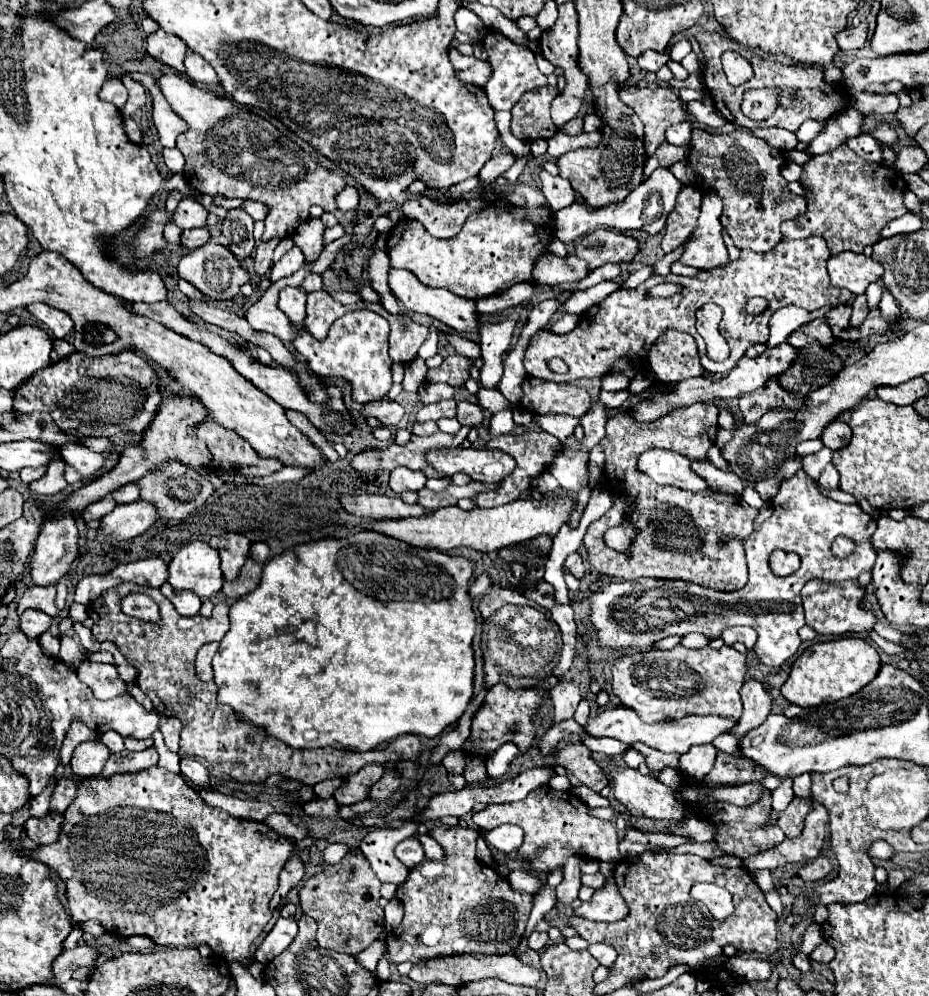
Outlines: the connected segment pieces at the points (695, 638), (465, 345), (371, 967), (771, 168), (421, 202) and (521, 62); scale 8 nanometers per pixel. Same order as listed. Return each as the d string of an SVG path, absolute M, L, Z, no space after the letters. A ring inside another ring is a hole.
M687 634L681 640L681 644L687 646L687 648L701 648L701 646L707 646L709 644L709 638L703 636L703 634Z
M447 334L447 340L449 340L449 344L451 344L459 354L463 354L463 356L467 356L467 358L471 358L471 360L481 358L479 344L471 342L471 340L467 340L467 338L459 336L459 334Z
M375 940L369 948L361 950L361 952L355 956L355 960L357 960L367 972L371 972L371 976L373 976L375 980L379 980L379 976L377 976L377 962L379 962L381 954L385 954L385 942L383 942L383 940Z
M697 128L691 136L689 164L699 178L703 178L705 188L715 190L721 196L721 224L727 228L737 248L769 252L781 240L781 222L805 214L805 198L791 194L779 172L785 164L783 152L761 138L741 132L711 132Z
M429 196L407 198L401 206L403 216L419 220L433 236L449 238L461 230L461 224L469 214L481 212L485 202L479 198L467 198L457 202L439 202Z
M488 31L487 35L481 40L483 48L489 54L489 64L493 68L493 76L491 80L485 84L485 94L489 98L489 104L493 110L511 110L513 104L529 90L545 86L547 78L539 72L537 64L535 64L535 54L525 48L525 46L513 43L511 40L503 36L501 33L493 34Z

